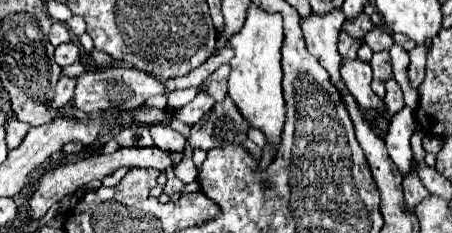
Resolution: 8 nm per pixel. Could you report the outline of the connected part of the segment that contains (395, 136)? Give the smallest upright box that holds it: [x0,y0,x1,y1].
[386,106,416,176]

